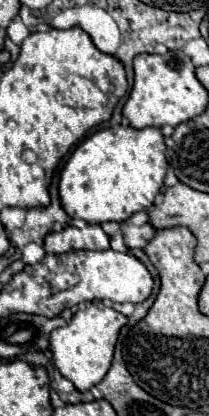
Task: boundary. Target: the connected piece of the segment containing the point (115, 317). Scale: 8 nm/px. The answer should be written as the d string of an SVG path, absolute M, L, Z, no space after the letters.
M100 300L84 304L64 328L56 328L50 334L50 350L54 354L54 366L80 392L90 390L92 386L102 382L106 372L110 370L112 356L114 356L114 346L116 346L120 328L126 322L128 322L126 316L122 316L114 308L104 306Z

